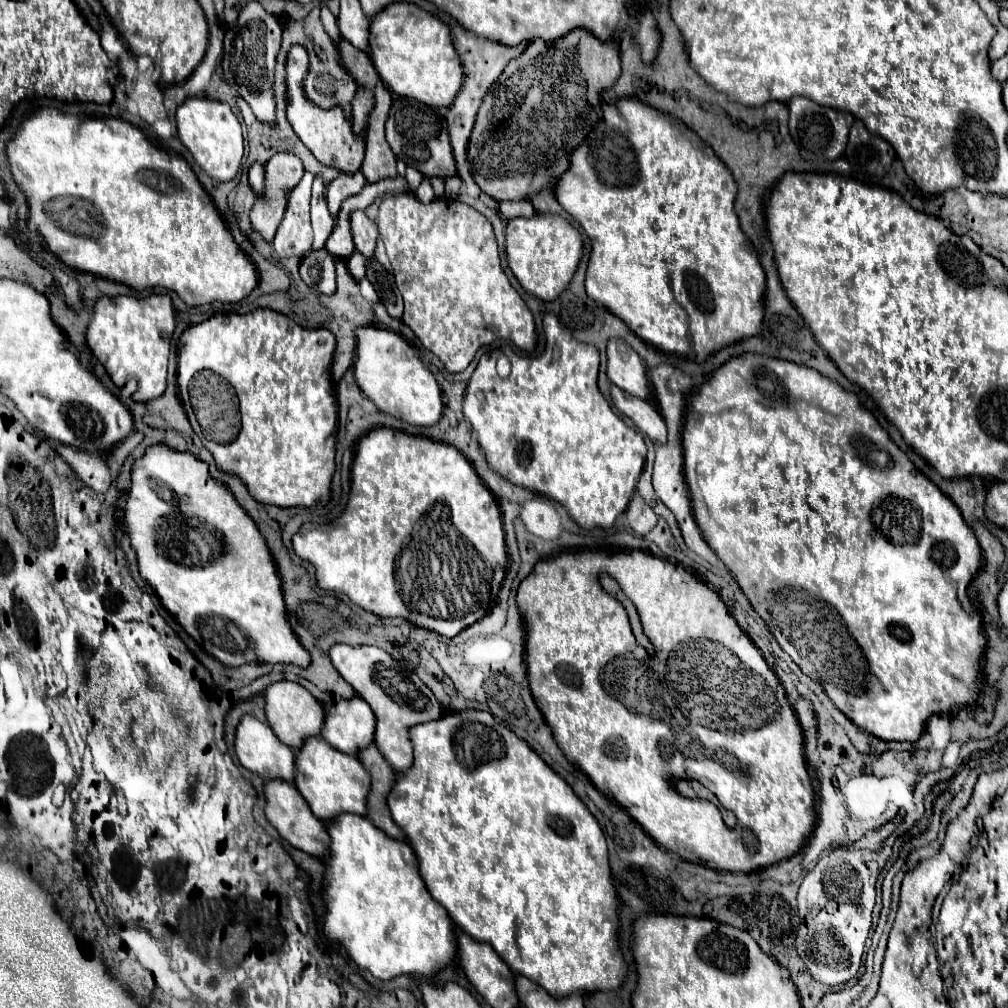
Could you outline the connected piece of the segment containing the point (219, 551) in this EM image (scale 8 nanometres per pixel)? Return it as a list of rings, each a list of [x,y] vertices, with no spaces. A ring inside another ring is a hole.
[[[156,443],[150,445],[146,449],[146,453],[134,461],[132,465],[132,473],[130,473],[130,489],[128,489],[128,497],[126,497],[126,505],[124,505],[124,531],[130,537],[130,545],[136,551],[136,559],[138,559],[138,569],[142,579],[148,581],[148,585],[158,593],[162,605],[176,617],[176,621],[182,625],[182,629],[212,657],[216,657],[218,661],[222,661],[226,667],[240,667],[246,663],[294,663],[294,665],[302,665],[308,667],[308,653],[304,651],[304,647],[300,647],[296,635],[292,635],[292,629],[288,627],[286,621],[286,607],[284,607],[284,599],[282,599],[282,591],[280,591],[280,579],[272,561],[272,555],[260,535],[260,531],[256,529],[254,521],[248,517],[246,511],[242,511],[242,507],[236,503],[236,499],[232,499],[232,493],[226,487],[220,487],[208,473],[208,463],[196,459],[192,453],[180,453],[174,451],[172,447],[164,445],[164,443]]]

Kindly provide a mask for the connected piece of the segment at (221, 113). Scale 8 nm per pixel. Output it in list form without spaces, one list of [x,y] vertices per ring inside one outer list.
[[[192,97],[178,107],[176,121],[178,121],[180,143],[192,153],[200,169],[218,183],[232,181],[240,169],[240,161],[244,155],[244,135],[230,105],[220,101],[210,101],[204,97]]]

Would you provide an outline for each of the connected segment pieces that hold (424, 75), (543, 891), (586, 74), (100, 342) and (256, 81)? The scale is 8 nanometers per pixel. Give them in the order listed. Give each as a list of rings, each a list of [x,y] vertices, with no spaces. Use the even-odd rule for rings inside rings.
[[[390,3],[370,21],[370,57],[378,77],[390,91],[432,107],[450,107],[460,85],[462,65],[452,47],[450,29],[412,3]]]
[[[466,709],[462,713],[448,711],[436,721],[428,721],[422,725],[414,725],[408,729],[412,747],[414,747],[414,765],[396,777],[392,791],[388,793],[388,809],[392,813],[394,823],[404,831],[410,847],[418,857],[418,873],[430,891],[430,895],[448,911],[454,925],[458,925],[466,935],[474,941],[488,943],[496,949],[502,961],[518,975],[540,983],[552,995],[570,995],[576,991],[608,991],[616,989],[626,973],[626,963],[622,953],[618,951],[616,941],[616,907],[618,897],[610,877],[608,865],[608,847],[602,829],[598,827],[596,819],[590,815],[586,805],[574,795],[572,787],[556,775],[538,755],[536,751],[524,743],[514,731],[494,721],[490,711],[476,711]]]
[[[572,29],[570,33],[566,33],[564,37],[552,41],[552,43],[546,43],[544,39],[534,39],[526,47],[524,55],[520,55],[520,59],[514,59],[514,63],[510,63],[504,69],[504,73],[500,75],[500,79],[490,87],[490,91],[484,97],[484,103],[482,103],[482,107],[478,111],[478,119],[476,119],[476,125],[474,125],[472,135],[470,135],[470,141],[468,141],[468,163],[472,167],[470,171],[472,171],[472,177],[474,177],[476,185],[486,195],[490,195],[496,201],[520,201],[520,199],[528,199],[530,195],[538,193],[542,187],[554,183],[562,175],[562,171],[568,167],[568,157],[574,151],[574,147],[580,145],[580,141],[592,131],[592,127],[602,117],[602,107],[600,107],[602,105],[602,97],[600,95],[608,87],[612,87],[618,77],[620,77],[620,43],[618,41],[600,41],[600,39],[596,39],[594,35],[590,35],[584,29]]]
[[[168,295],[136,297],[100,297],[86,329],[86,343],[92,355],[106,367],[116,387],[124,387],[128,379],[136,379],[138,389],[134,401],[150,401],[164,393],[170,337],[174,333],[174,309]]]
[[[248,1],[238,21],[226,29],[222,67],[228,85],[236,87],[236,93],[252,107],[254,115],[264,123],[274,123],[274,59],[282,41],[282,25],[276,15],[268,13],[258,1]],[[246,85],[246,87],[244,87]]]

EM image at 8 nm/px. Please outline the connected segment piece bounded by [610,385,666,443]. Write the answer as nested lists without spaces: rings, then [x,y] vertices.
[[[610,385],[610,397],[612,397],[612,403],[616,405],[616,409],[624,417],[632,419],[632,423],[644,435],[648,435],[654,443],[664,441],[666,427],[664,427],[664,421],[660,419],[660,413],[656,411],[656,405],[652,405],[650,401],[644,401],[640,397],[634,397],[616,385]]]

